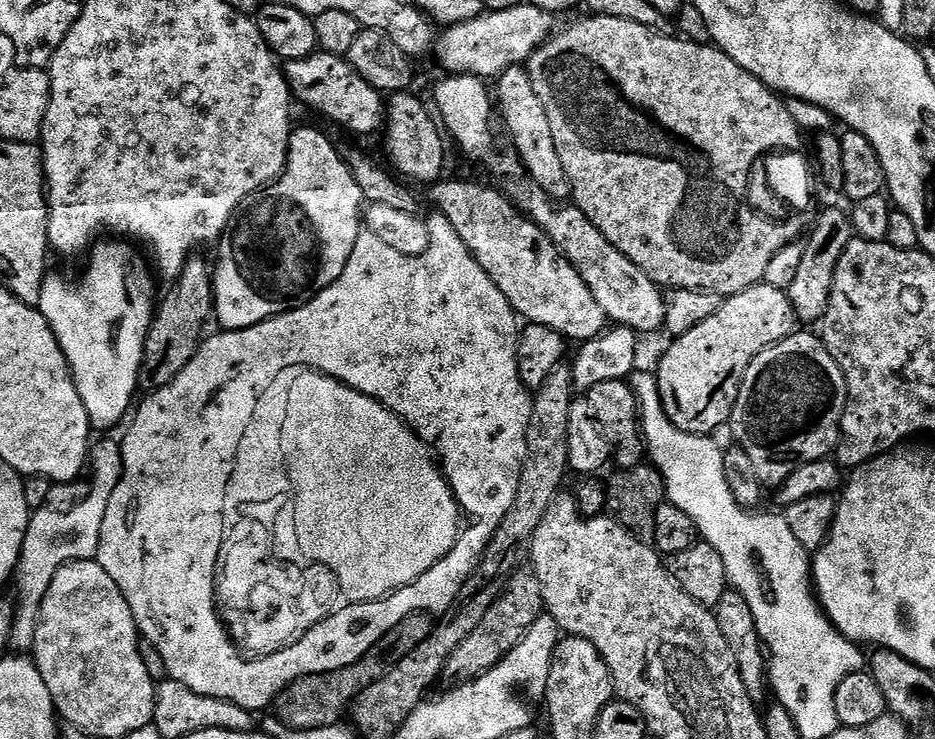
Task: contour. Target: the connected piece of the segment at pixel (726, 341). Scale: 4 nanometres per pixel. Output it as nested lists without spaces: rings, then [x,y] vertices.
[[[761,282],[745,292],[727,297],[706,322],[675,337],[665,350],[660,365],[654,368],[668,421],[678,426],[678,430],[695,436],[716,434],[732,419],[742,378],[750,362],[754,362],[762,350],[791,336],[797,324],[792,303],[783,288]]]

